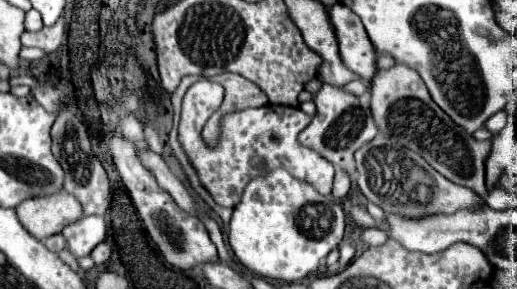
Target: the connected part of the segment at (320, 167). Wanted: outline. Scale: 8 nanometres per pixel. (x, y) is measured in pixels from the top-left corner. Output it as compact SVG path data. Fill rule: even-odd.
M200 80L188 88L182 98L182 118L178 128L178 140L188 154L194 170L202 186L210 192L216 204L234 208L240 202L240 196L250 180L258 174L270 172L272 168L284 168L300 182L306 182L320 190L322 194L330 194L334 180L334 166L318 156L314 150L308 150L298 142L298 132L310 124L310 116L292 106L276 106L268 104L262 108L248 108L242 112L234 112L224 120L222 142L218 148L208 148L200 138L200 132L206 120L220 108L224 96L224 88L210 80Z

